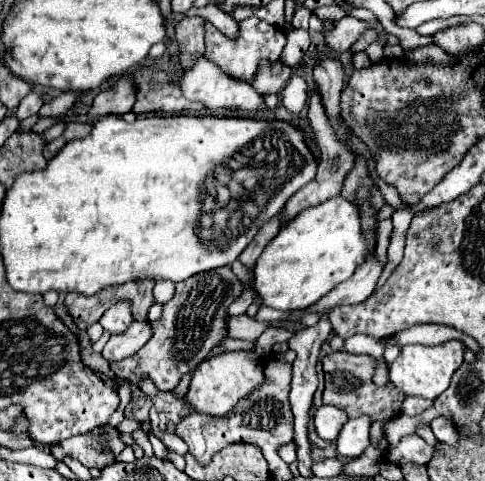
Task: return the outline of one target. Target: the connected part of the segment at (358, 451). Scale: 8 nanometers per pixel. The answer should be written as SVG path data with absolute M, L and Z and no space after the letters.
M367 416L347 420L345 428L341 428L335 442L337 454L347 460L361 456L363 450L369 446L369 428L371 428L371 420Z

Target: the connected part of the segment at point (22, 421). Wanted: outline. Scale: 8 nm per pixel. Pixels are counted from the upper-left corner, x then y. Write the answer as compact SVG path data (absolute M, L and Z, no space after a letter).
M21 414L21 416L15 420L15 424L9 428L9 432L11 432L11 434L15 434L15 436L21 436L21 434L29 434L29 426L31 426L29 418L27 418L25 414Z

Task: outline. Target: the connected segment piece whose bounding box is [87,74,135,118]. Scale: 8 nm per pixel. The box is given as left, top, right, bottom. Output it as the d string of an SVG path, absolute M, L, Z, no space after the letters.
M125 74L115 82L113 88L101 92L95 98L87 116L99 118L99 116L107 116L107 114L125 114L125 112L131 112L133 104L135 104L135 86L133 86L131 78Z

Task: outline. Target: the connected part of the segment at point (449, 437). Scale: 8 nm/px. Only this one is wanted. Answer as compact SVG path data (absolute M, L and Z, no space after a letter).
M435 418L431 422L433 434L437 436L437 440L445 442L445 444L455 444L457 442L457 430L453 428L453 422L447 418Z

